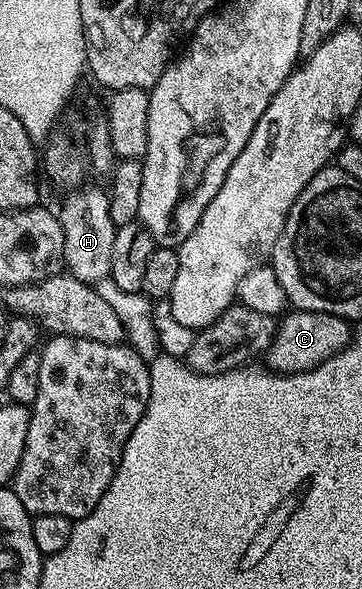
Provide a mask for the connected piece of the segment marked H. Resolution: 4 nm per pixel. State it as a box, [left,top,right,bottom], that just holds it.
[58,186,117,285]

